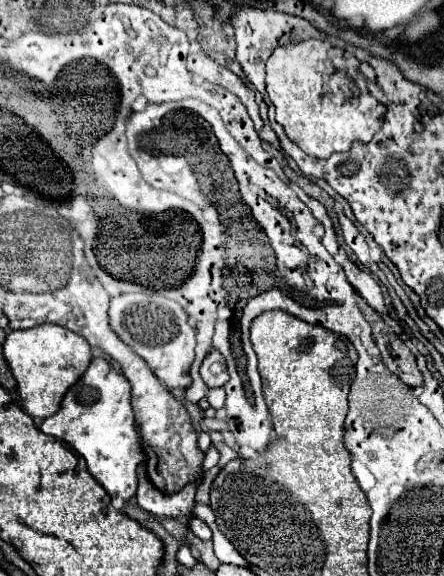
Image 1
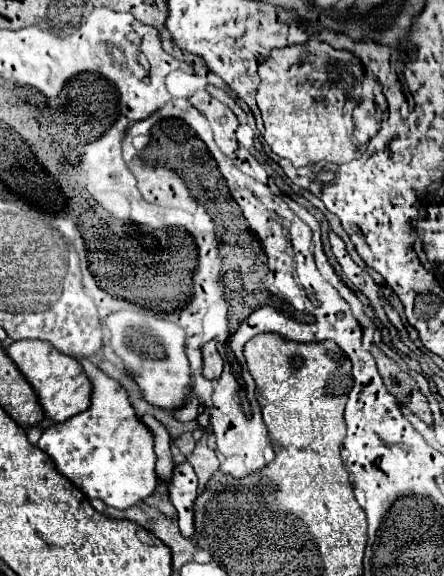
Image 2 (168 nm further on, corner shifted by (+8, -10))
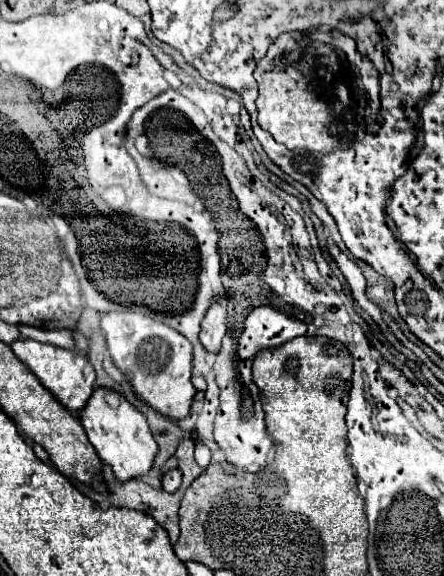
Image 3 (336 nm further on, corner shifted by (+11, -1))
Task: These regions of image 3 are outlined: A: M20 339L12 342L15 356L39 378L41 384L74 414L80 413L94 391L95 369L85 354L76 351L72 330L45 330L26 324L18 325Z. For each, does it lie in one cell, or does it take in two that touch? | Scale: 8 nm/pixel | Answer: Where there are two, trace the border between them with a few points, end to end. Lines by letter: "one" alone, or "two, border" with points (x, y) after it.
A: two, border (20, 339), (36, 339), (75, 350)

